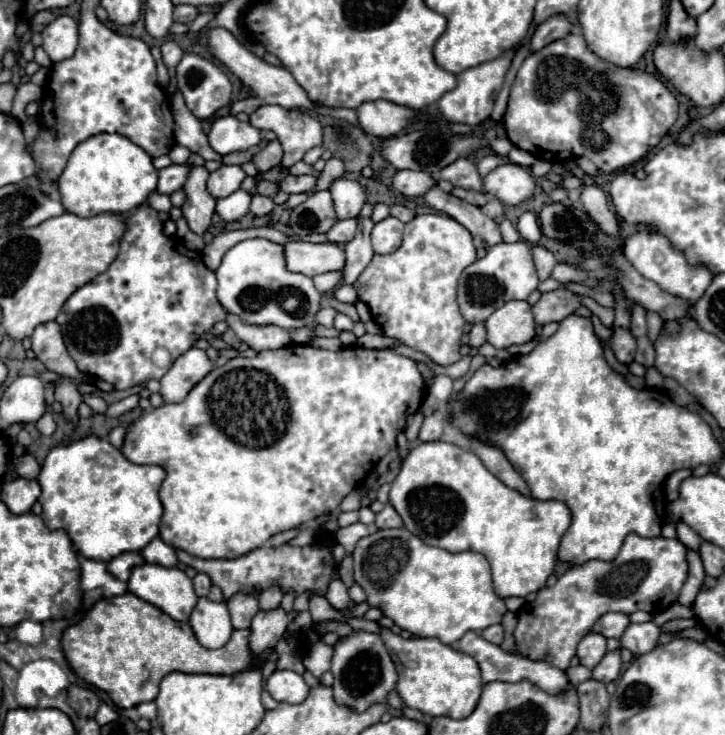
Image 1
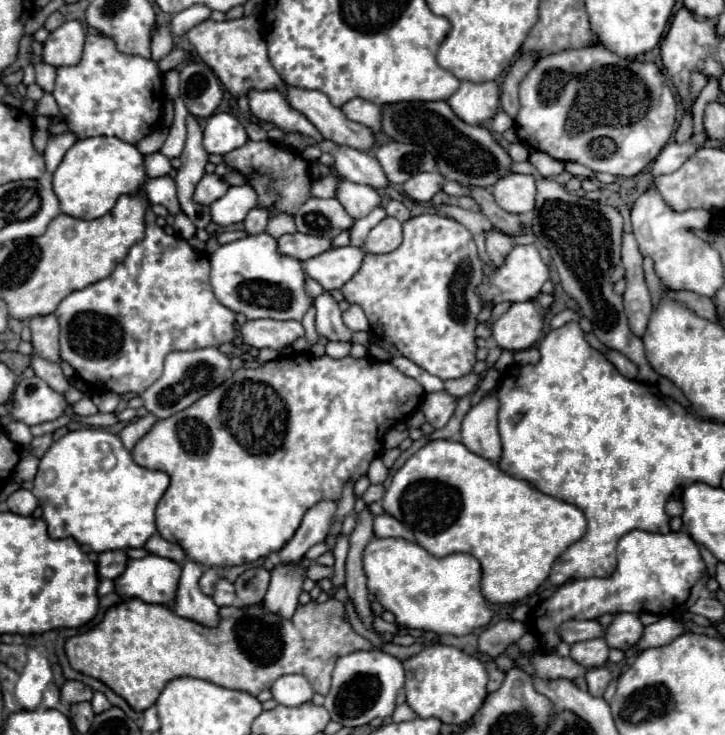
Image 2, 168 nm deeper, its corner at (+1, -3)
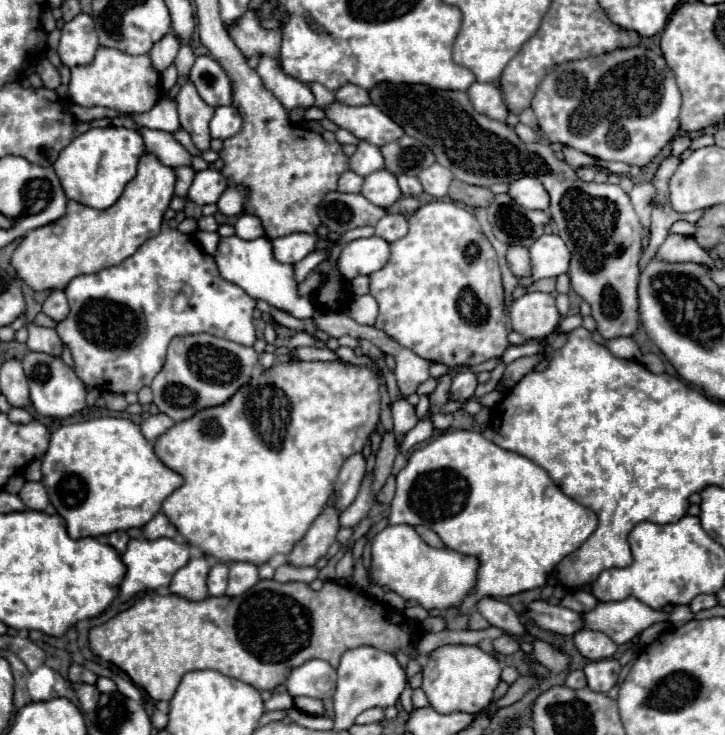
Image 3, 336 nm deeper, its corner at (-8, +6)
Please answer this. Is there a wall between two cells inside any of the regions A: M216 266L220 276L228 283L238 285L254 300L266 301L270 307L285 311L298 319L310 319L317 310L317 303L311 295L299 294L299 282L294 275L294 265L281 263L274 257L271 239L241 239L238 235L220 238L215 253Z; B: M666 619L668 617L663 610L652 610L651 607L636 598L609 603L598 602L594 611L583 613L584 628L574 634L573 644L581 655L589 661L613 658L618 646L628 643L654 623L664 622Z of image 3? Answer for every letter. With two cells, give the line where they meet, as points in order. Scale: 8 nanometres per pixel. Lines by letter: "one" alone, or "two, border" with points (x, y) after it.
A: one
B: two, border (584, 628), (592, 628), (604, 632), (617, 646)

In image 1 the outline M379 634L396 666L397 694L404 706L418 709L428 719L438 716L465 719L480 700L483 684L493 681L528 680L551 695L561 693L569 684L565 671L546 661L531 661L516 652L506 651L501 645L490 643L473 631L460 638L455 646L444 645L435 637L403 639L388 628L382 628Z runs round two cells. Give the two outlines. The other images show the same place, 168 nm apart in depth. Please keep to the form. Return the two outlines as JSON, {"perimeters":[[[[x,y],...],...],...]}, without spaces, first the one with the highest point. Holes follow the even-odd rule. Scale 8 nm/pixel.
{"perimeters":[[[[382,628],[379,634],[396,666],[398,682],[395,690],[404,706],[418,709],[428,719],[438,716],[465,719],[472,714],[483,686],[476,660],[435,637],[403,639],[388,628]]],[[[470,631],[465,634],[455,646],[461,653],[466,653],[473,660],[476,660],[478,668],[480,668],[483,684],[493,681],[517,682],[528,680],[543,689],[543,691],[546,691],[546,693],[551,693],[551,695],[561,693],[569,684],[565,671],[556,669],[556,667],[549,665],[546,661],[531,661],[527,657],[517,655],[516,652],[506,651],[502,649],[501,645],[486,641],[476,632]]]]}

